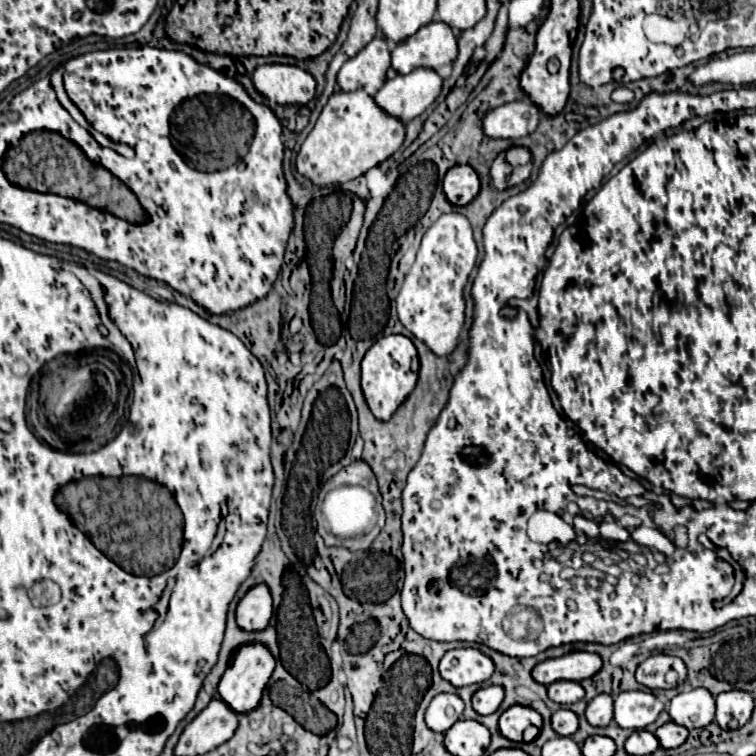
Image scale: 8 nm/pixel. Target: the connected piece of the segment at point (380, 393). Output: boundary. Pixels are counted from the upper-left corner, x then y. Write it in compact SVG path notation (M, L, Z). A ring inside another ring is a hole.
M404 335L382 337L364 355L361 362L361 389L376 419L382 419L382 421L390 419L392 413L400 407L400 403L408 397L408 393L412 393L412 389L416 387L418 375L416 375L416 369L412 367L414 359L418 359L416 347Z

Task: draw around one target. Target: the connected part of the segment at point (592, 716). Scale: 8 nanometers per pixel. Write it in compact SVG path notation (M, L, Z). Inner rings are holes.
M600 693L586 707L586 719L594 727L606 727L614 719L614 701L612 695Z

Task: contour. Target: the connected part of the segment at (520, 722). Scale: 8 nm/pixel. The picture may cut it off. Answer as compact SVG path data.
M512 705L510 709L506 709L500 715L500 731L510 741L520 743L522 733L528 725L542 727L542 715L536 709L528 707L528 705Z

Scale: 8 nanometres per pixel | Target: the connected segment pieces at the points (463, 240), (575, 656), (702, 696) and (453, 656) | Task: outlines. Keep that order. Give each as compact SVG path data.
M456 211L444 213L424 233L416 261L398 293L396 303L402 325L416 339L422 339L436 355L448 355L458 343L458 333L464 323L462 291L476 265L476 255L478 249L472 237L470 221Z
M572 651L558 659L546 659L538 663L532 671L532 677L542 685L550 685L560 679L582 681L596 675L600 669L602 669L600 655L588 651Z
M704 687L682 691L668 703L668 713L686 729L702 729L714 721L714 697Z
M460 647L448 651L440 661L440 673L454 687L480 685L494 673L494 663L480 649Z

